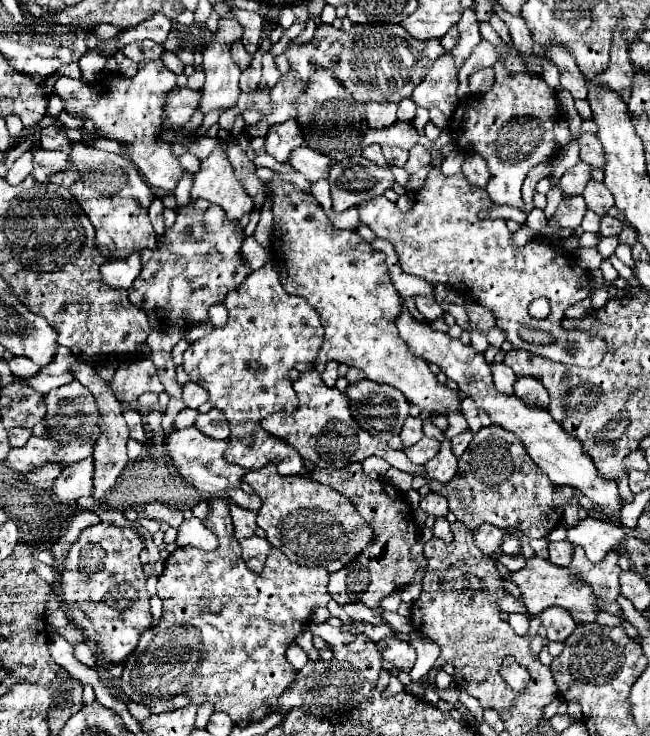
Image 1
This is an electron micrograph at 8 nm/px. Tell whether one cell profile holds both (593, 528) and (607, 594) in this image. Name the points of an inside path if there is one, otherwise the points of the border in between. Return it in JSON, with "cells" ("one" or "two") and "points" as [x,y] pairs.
{"cells":"two","points":[[575,547],[582,547],[592,562],[600,562],[612,550],[620,550]]}

